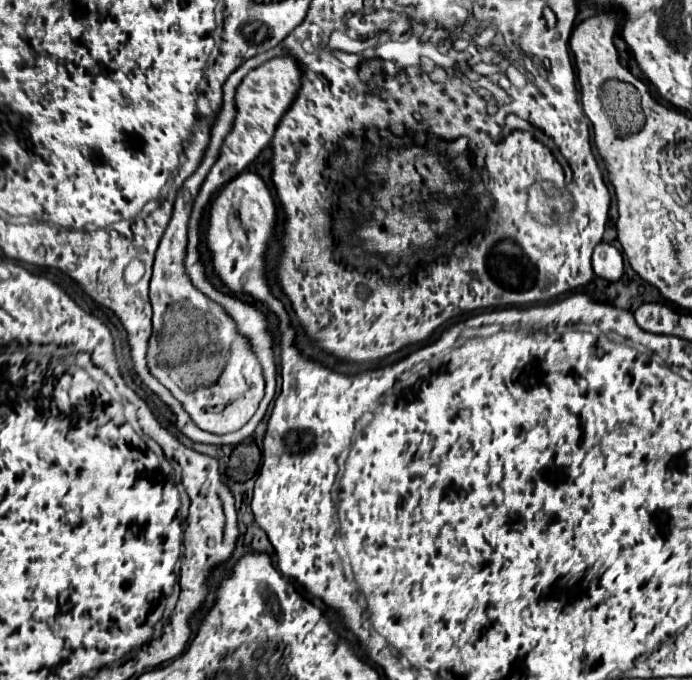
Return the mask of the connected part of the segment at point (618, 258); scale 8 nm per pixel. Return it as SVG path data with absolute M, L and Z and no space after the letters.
M600 242L594 248L594 256L592 256L592 268L596 272L596 276L604 278L604 280L620 280L622 270L624 270L624 256L622 252L608 244L608 242Z

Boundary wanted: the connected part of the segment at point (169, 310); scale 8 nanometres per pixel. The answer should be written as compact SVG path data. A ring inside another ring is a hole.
M178 200L180 208L174 208L172 220L156 250L154 274L150 280L150 302L154 308L154 318L152 318L154 336L148 348L148 362L150 362L152 374L178 400L184 400L182 404L184 410L190 414L190 418L194 418L194 422L202 430L220 434L222 428L218 430L216 428L218 424L218 426L226 426L226 432L234 432L234 430L240 430L252 418L260 400L264 398L264 374L262 374L258 356L252 352L250 342L244 336L240 336L238 330L234 330L234 320L212 298L208 298L206 294L198 294L198 288L192 284L186 272L184 260L186 260L186 244L188 244L188 212L192 208L184 202L192 202L192 200ZM172 322L176 326L176 336L168 336L168 330L172 330ZM216 348L220 354L228 354L222 376L214 384L198 388L196 392L188 392L188 388L180 388L178 378L180 378L180 372L184 372L184 364L192 364L192 356L196 360L196 354L202 354L202 360L204 356L216 356Z

